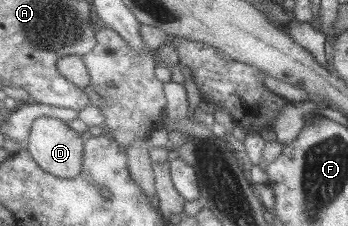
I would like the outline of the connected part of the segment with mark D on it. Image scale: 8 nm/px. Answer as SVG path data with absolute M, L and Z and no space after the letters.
M41 116L33 122L27 149L42 170L57 178L76 178L83 169L83 153L86 145L80 135L63 120Z

